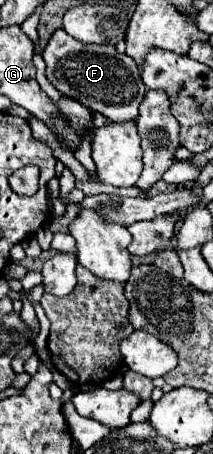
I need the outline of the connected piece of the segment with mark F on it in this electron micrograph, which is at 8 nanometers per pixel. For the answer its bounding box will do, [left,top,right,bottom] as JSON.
[42,29,146,121]

